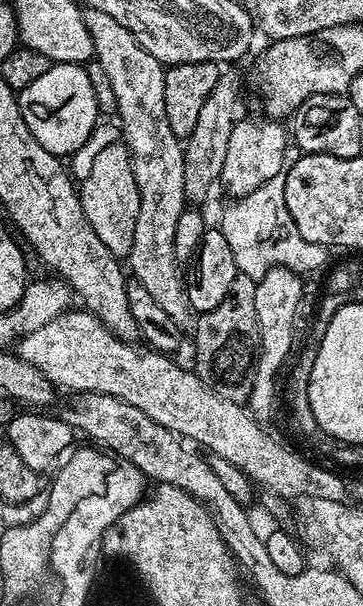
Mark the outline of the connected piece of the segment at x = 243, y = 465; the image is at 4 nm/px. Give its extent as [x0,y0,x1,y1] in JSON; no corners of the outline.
[17,307,344,500]

